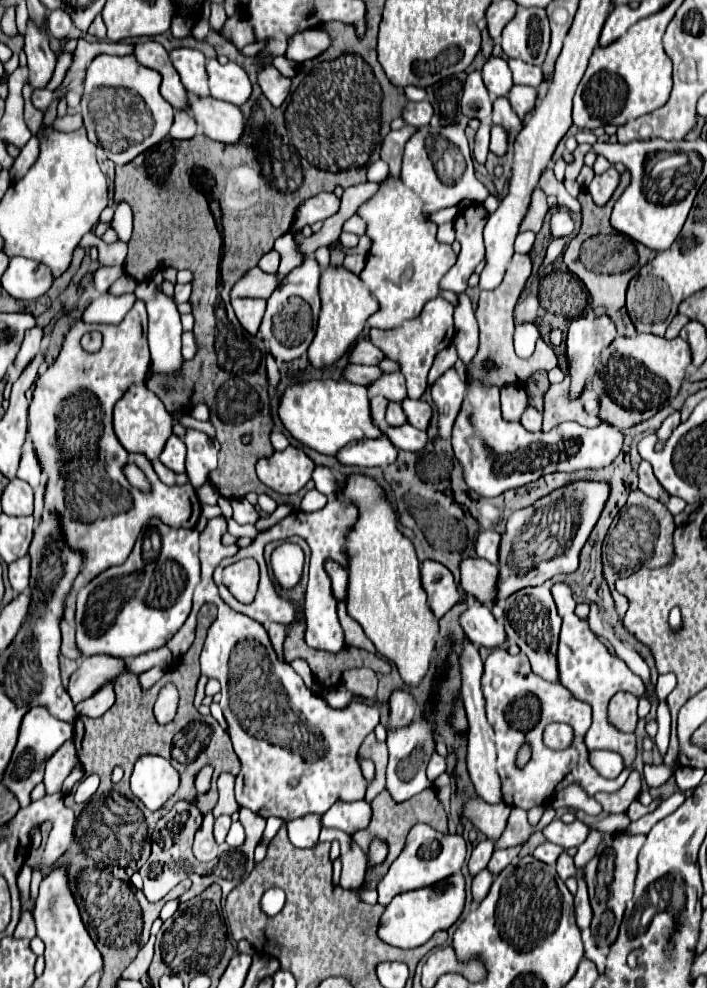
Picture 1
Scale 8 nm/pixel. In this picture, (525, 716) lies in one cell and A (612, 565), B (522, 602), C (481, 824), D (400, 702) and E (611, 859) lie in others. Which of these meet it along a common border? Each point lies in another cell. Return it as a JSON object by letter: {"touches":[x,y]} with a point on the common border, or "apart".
{"A":"apart","B":{"touches":[534,671]},"C":{"touches":[507,803]},"D":"apart","E":"apart"}

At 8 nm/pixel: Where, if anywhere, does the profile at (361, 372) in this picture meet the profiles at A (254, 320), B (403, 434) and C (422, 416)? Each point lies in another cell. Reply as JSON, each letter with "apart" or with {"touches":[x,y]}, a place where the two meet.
{"A":"apart","B":"apart","C":"apart"}

